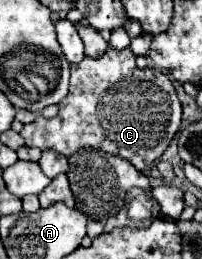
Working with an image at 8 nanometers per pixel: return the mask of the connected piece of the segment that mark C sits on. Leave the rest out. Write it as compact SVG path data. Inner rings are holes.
M109 47L97 59L85 57L81 63L71 65L71 89L65 101L59 103L59 113L51 119L39 115L33 123L23 125L21 137L29 147L39 147L41 151L55 149L65 157L85 147L101 149L145 171L169 147L179 125L181 103L171 79L159 69L139 69L129 47L121 51ZM117 87L127 89L129 99Z

